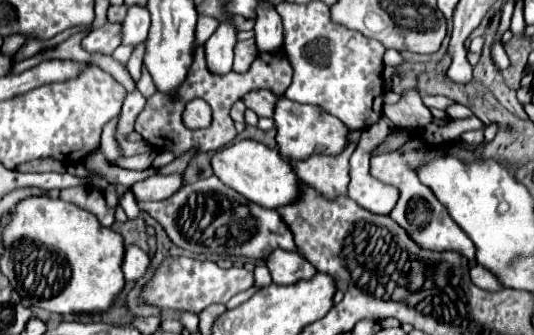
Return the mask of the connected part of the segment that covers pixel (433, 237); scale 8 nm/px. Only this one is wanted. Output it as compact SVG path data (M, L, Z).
M409 135L409 141L405 145L401 145L395 151L387 151L387 153L377 153L371 157L371 175L387 185L393 185L399 189L399 201L391 211L391 217L403 227L407 229L407 233L425 249L433 249L433 251L445 251L445 249L453 249L463 253L469 263L475 263L475 251L477 247L473 245L473 241L465 235L465 231L461 231L461 227L457 227L457 223L449 217L447 207L443 207L443 203L439 203L433 195L433 191L423 185L417 177L417 169L433 159L437 159L439 155L453 155L457 159L461 159L463 163L475 163L477 157L473 151L461 147L461 139L455 141L445 141L441 145L429 145L421 135Z

